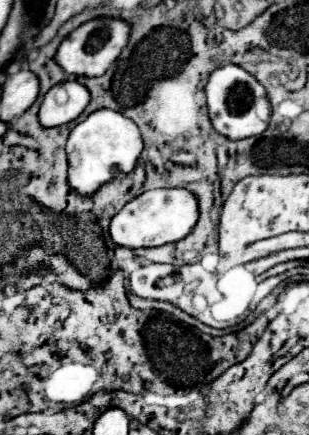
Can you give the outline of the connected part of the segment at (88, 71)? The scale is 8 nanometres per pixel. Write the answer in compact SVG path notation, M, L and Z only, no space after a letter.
M95 18L81 24L67 38L63 38L63 42L55 52L55 62L71 76L95 78L95 76L101 76L113 64L113 60L117 60L127 40L129 40L129 26L123 20Z

